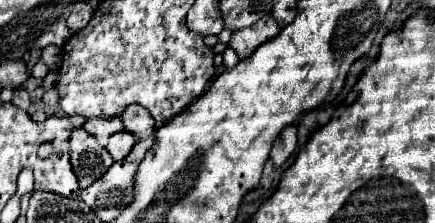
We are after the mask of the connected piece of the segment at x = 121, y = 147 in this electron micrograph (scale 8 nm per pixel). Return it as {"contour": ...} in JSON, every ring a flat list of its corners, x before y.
{"contour":[[116,132,116,134,110,136,106,150,110,152,110,156,114,160,122,160,122,158,128,156,128,152,134,146,134,142,136,142,136,138,130,132]]}

